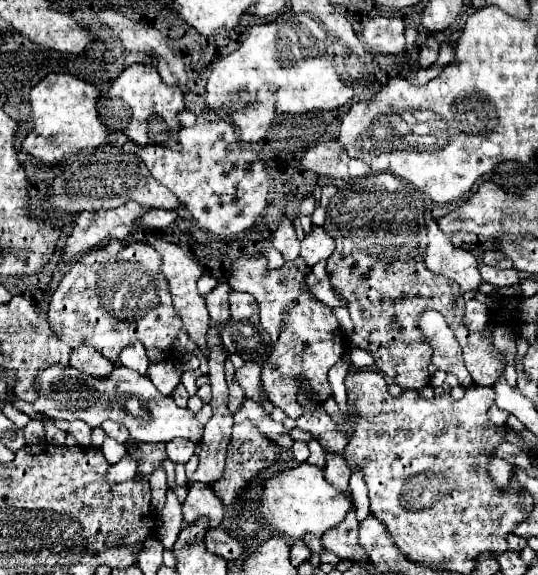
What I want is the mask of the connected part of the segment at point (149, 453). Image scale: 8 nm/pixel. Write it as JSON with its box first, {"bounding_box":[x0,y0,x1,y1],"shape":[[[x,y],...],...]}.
{"bounding_box":[128,443,166,471],"shape":[[[154,443],[154,445],[140,445],[140,447],[130,447],[128,453],[132,453],[136,459],[140,459],[140,471],[152,471],[154,467],[160,467],[162,459],[166,457],[166,445]]]}

